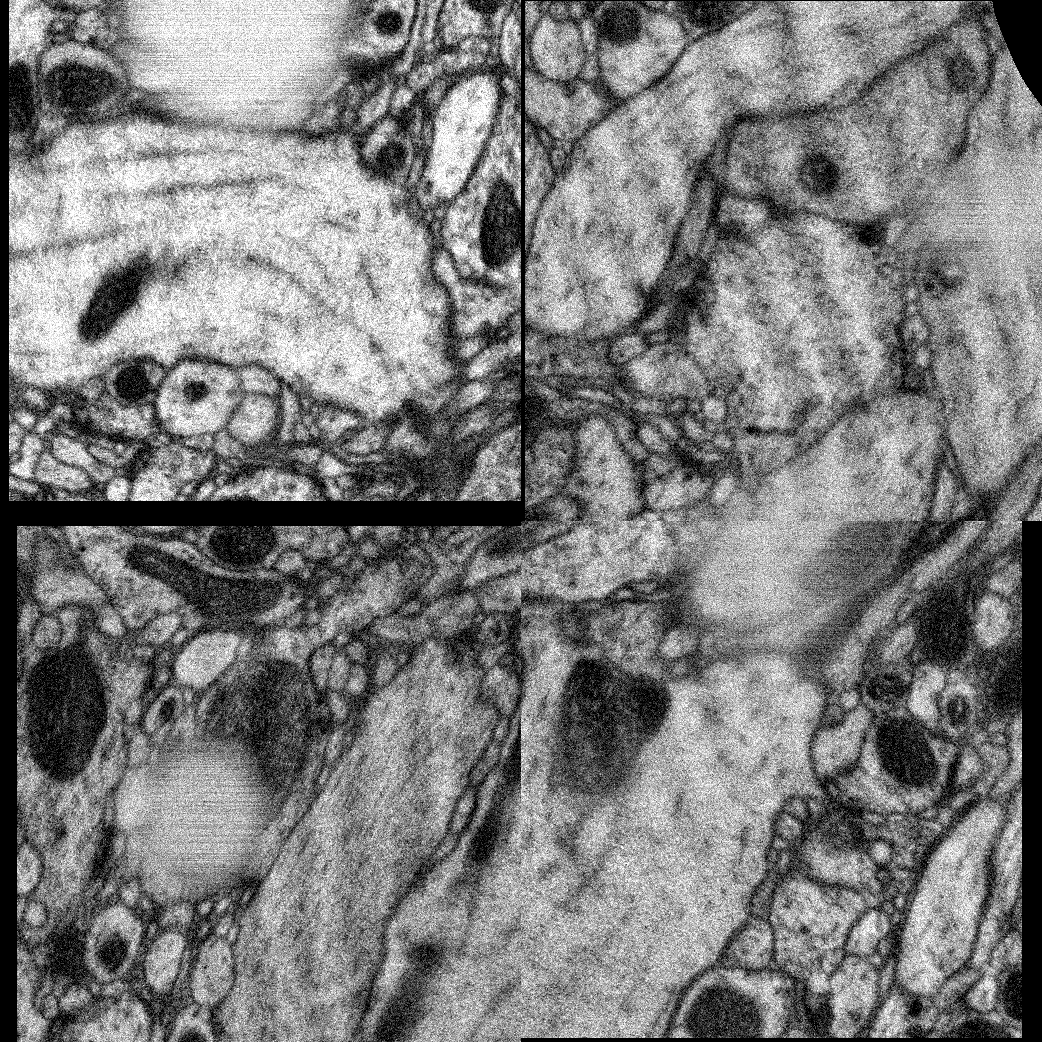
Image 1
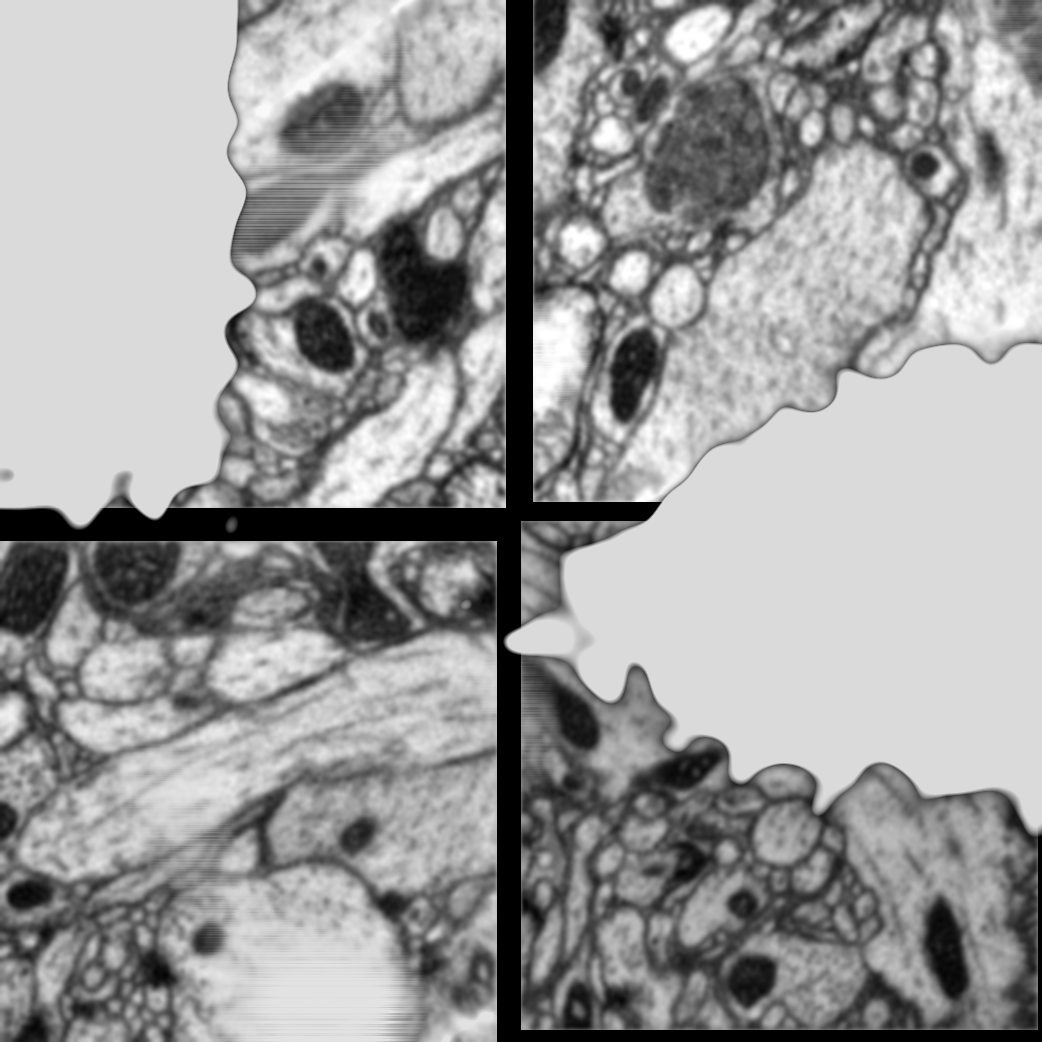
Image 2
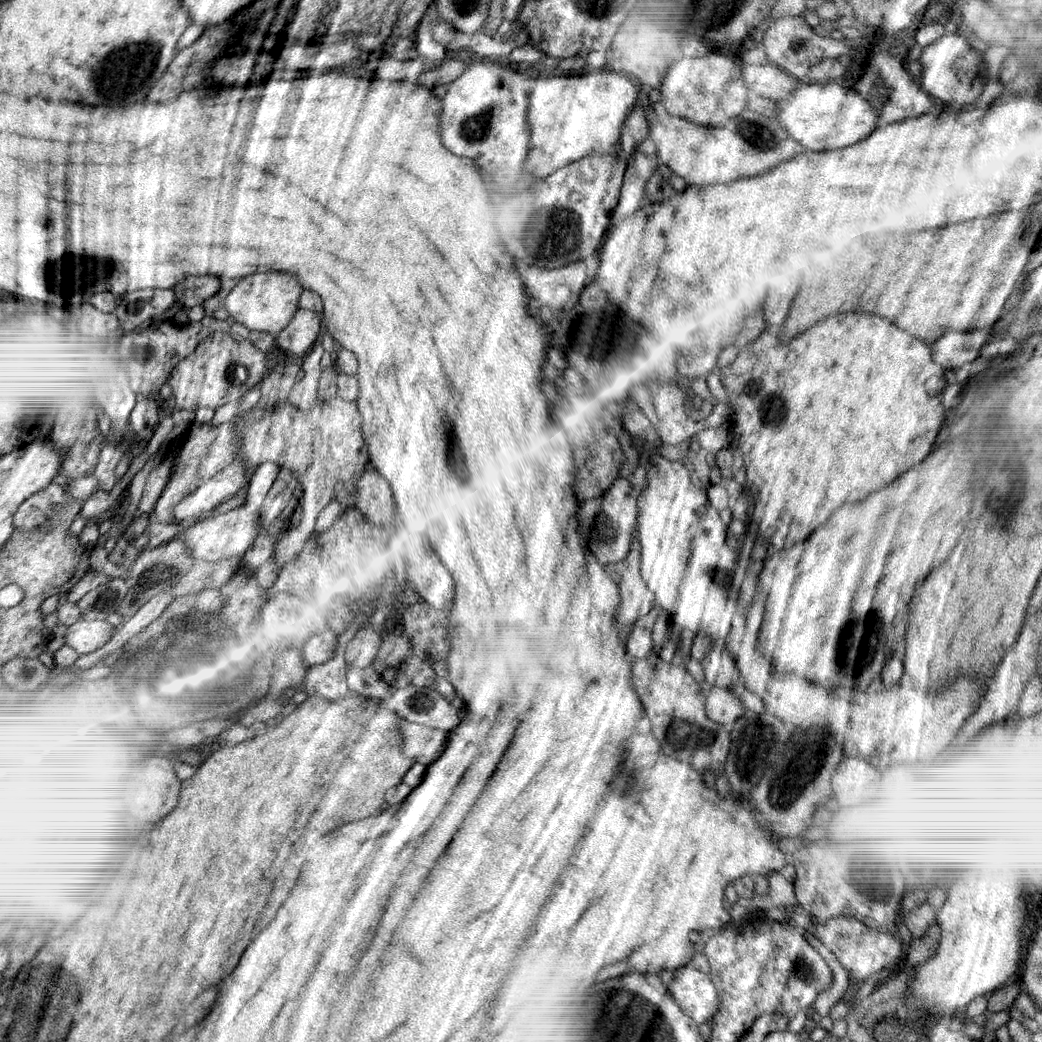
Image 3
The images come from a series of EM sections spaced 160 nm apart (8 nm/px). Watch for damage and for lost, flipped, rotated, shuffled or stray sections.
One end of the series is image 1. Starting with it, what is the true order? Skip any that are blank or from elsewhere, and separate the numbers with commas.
1, 2, 3

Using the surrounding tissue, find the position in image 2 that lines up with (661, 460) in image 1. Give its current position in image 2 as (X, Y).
(85, 1039)

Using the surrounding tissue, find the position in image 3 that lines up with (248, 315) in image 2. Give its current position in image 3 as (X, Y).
(795, 863)

